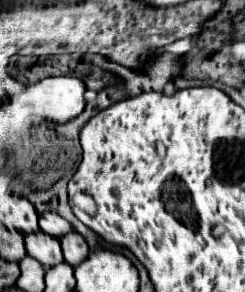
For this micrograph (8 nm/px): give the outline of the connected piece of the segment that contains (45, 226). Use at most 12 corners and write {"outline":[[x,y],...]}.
{"outline":[[56,212],[40,214],[40,230],[50,236],[72,232]]}

